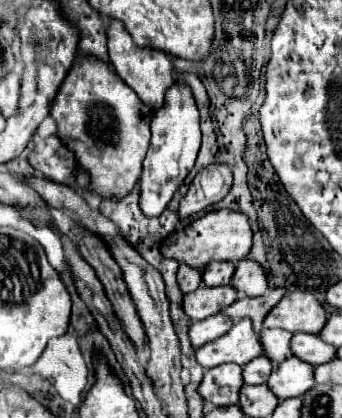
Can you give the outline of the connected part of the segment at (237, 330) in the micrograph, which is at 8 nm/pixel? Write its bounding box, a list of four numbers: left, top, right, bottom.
[196,319,262,369]

